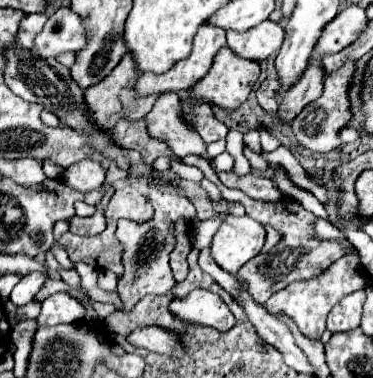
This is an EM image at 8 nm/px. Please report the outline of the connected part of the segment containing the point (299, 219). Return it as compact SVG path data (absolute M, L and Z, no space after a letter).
M185 157L183 161L187 161L189 165L197 167L203 171L203 175L213 181L213 183L219 188L222 196L228 202L239 202L249 217L253 217L255 221L261 221L261 223L271 223L279 233L281 233L281 241L265 255L257 255L255 259L251 259L245 267L241 267L241 271L237 273L237 279L245 281L247 283L247 291L249 295L253 297L255 303L265 303L265 299L269 299L275 291L281 291L285 289L289 283L293 281L301 281L301 279L313 279L317 275L321 275L323 271L327 271L339 257L347 255L347 247L343 247L341 243L337 241L321 241L315 237L313 233L313 223L315 223L315 215L307 209L303 209L297 201L291 201L289 197L283 197L279 203L265 203L265 201L257 201L257 199L251 199L247 197L245 193L238 189L230 189L225 187L211 165L201 159L201 157Z

